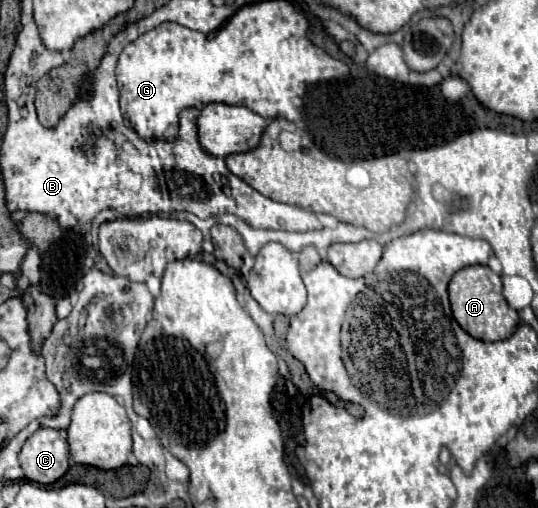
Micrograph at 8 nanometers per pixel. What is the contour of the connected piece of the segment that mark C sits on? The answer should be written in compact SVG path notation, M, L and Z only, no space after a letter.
M42 427L26 439L18 459L28 481L42 485L54 483L70 467L68 441L60 431Z

